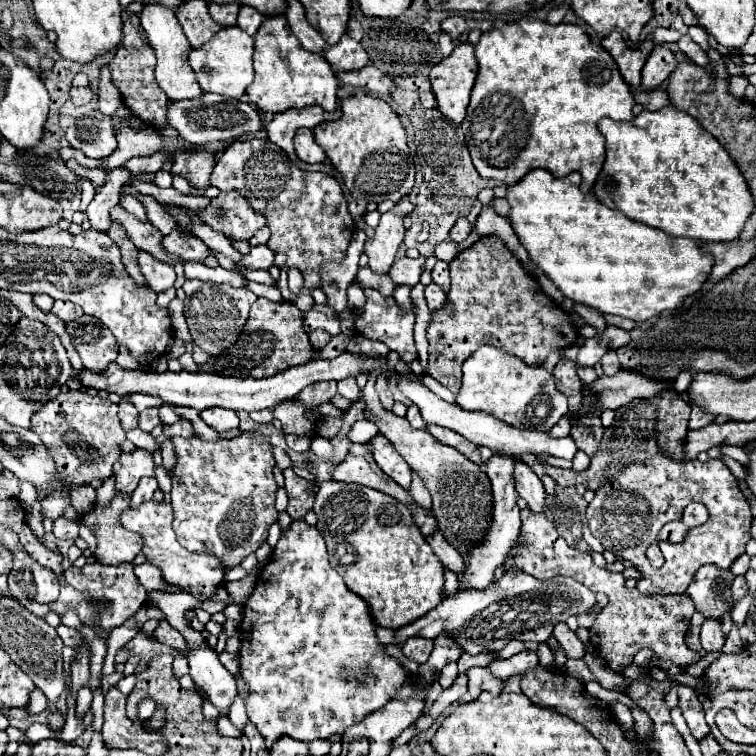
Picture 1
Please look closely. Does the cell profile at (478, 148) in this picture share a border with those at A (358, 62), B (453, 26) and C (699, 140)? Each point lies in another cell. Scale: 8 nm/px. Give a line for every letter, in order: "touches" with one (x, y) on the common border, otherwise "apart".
A: apart
B: apart
C: touches (604, 142)

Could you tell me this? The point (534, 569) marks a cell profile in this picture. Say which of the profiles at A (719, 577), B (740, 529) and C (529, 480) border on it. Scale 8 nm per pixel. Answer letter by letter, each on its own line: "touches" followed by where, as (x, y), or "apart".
A: touches (691, 600)
B: touches (657, 593)
C: touches (533, 511)

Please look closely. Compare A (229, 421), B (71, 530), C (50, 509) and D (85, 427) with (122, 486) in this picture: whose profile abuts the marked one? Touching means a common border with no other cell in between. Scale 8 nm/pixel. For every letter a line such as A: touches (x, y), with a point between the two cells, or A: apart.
A: apart
B: apart
C: apart
D: touches (115, 462)

